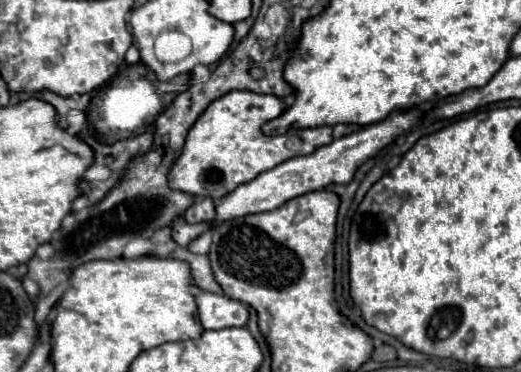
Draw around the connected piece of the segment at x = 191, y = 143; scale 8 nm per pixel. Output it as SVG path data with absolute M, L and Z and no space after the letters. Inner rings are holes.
M230 91L212 101L190 129L184 151L176 161L176 167L168 173L170 187L196 197L218 199L232 193L238 185L250 183L260 173L280 165L282 161L296 155L310 155L320 145L328 145L332 141L332 127L328 125L266 137L262 133L262 125L284 111L286 103L280 97L260 95L254 91Z

